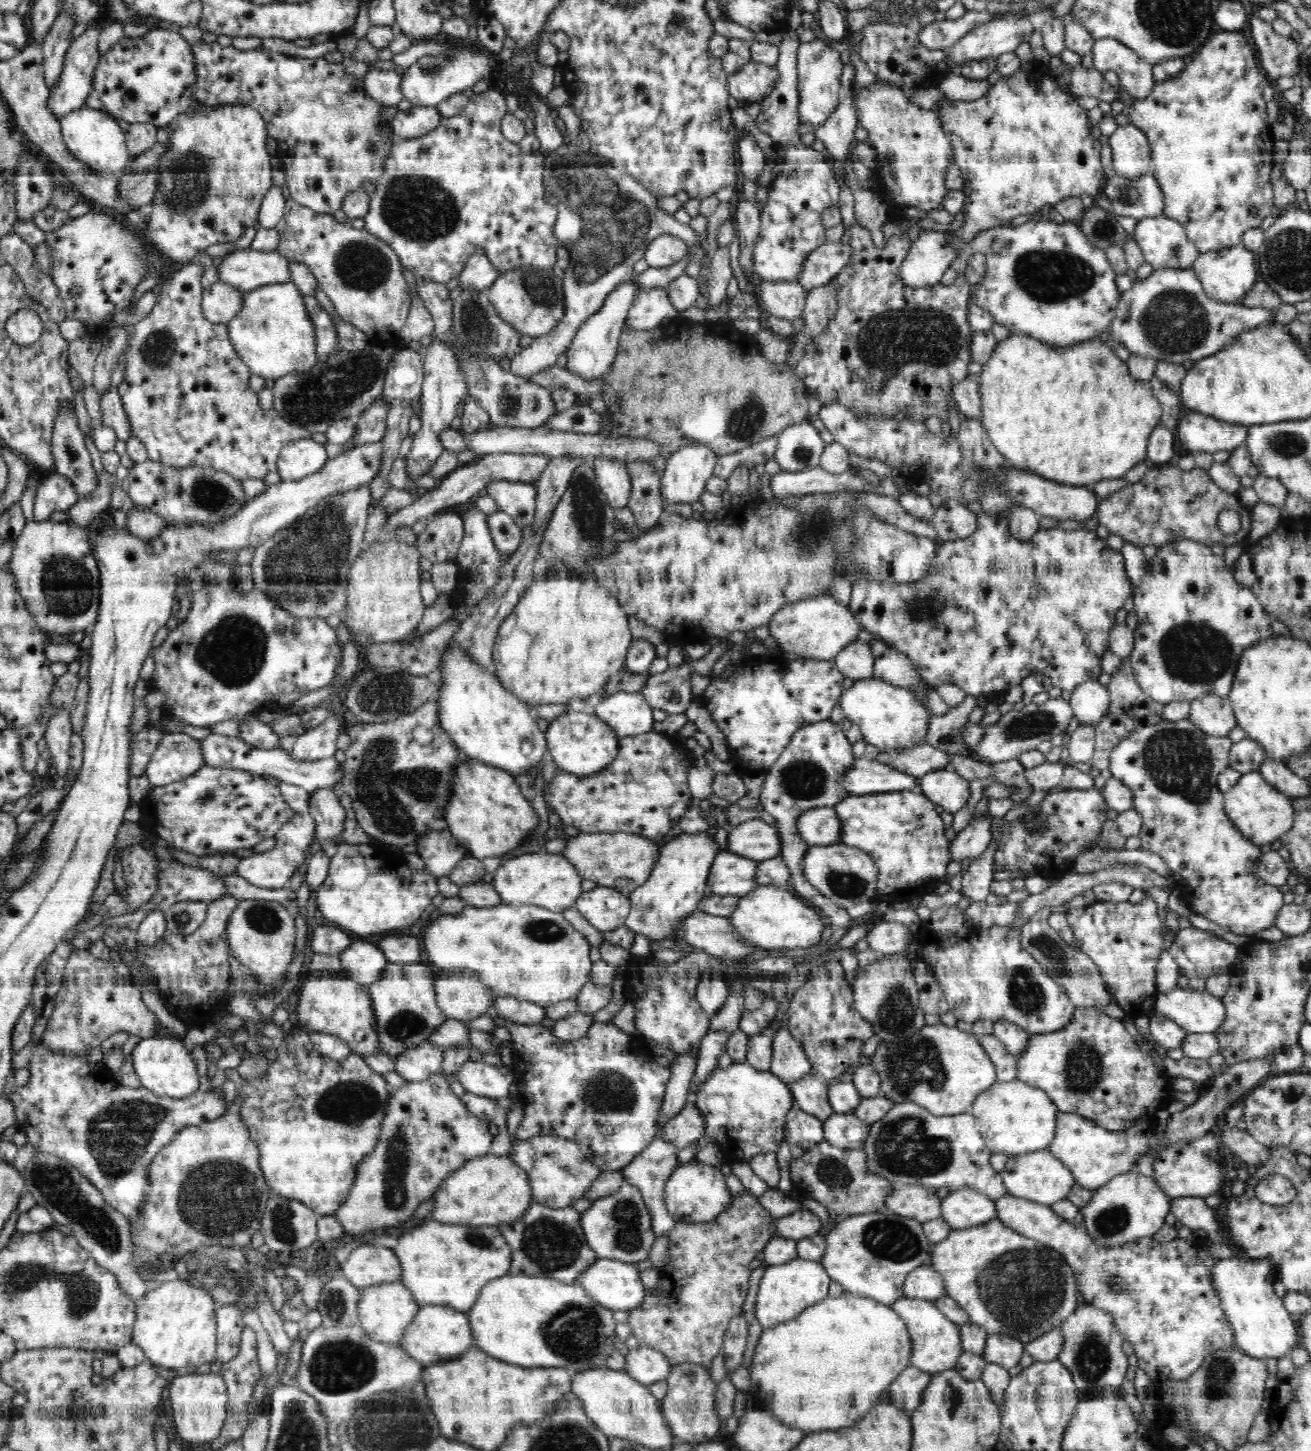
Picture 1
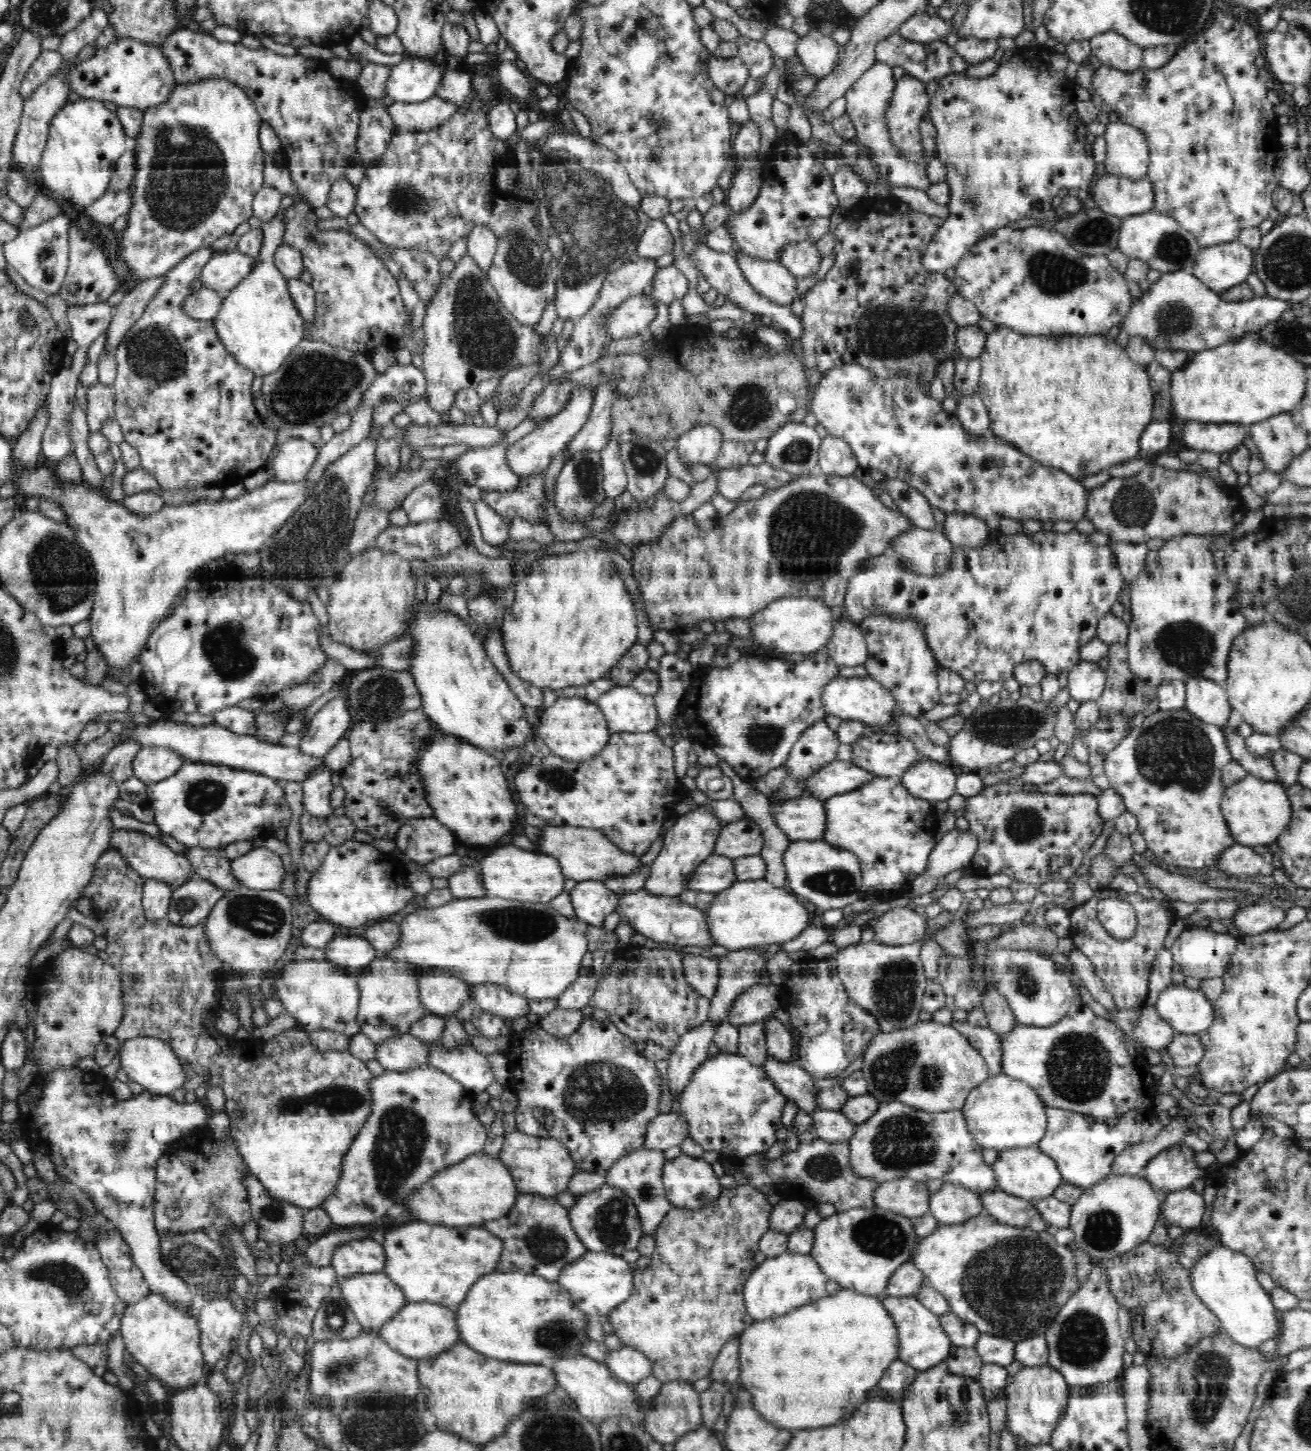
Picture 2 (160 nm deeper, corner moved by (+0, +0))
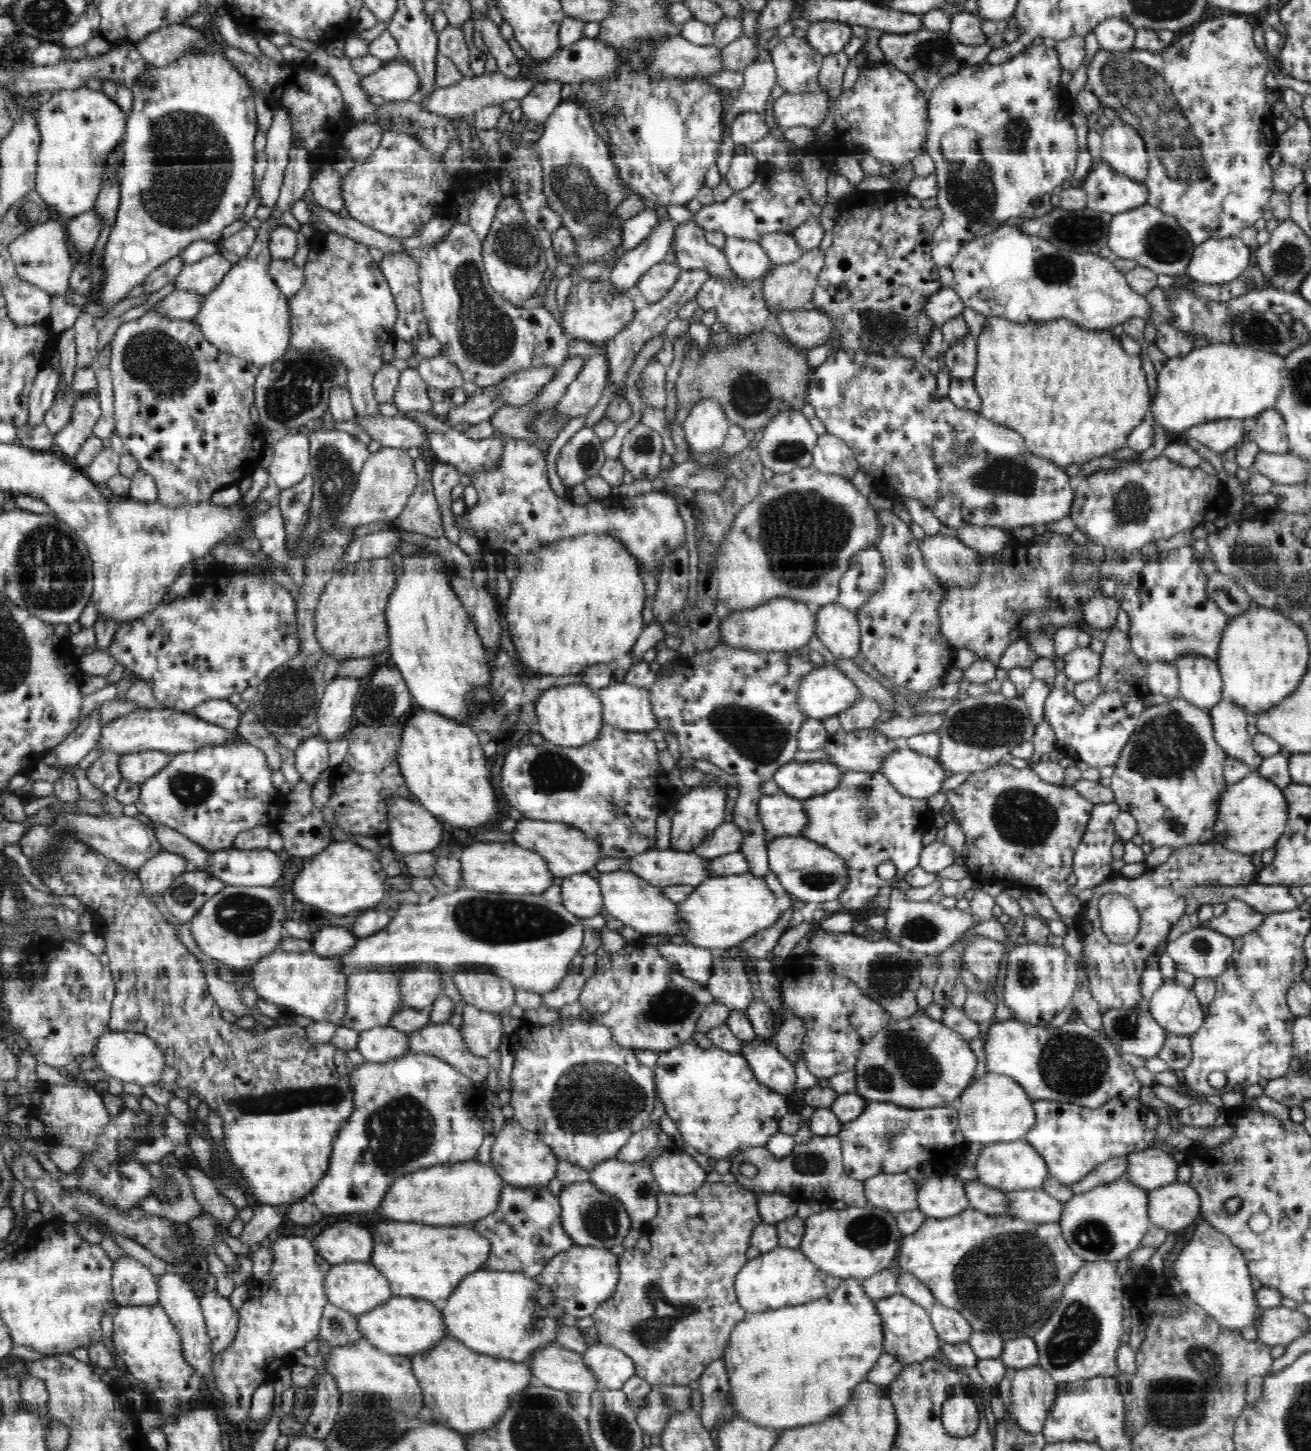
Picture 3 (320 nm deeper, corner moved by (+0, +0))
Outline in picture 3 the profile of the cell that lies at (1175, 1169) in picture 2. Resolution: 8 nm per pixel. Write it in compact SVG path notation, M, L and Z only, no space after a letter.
M1156 1146L1142 1152L1130 1153L1128 1170L1123 1178L1148 1192L1177 1182L1179 1166L1166 1152L1165 1147Z

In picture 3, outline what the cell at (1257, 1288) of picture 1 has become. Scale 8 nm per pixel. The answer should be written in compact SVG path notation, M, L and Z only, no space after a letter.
M1202 1221L1177 1254L1173 1278L1182 1293L1202 1307L1218 1324L1241 1332L1244 1326L1256 1326L1261 1315L1252 1287L1248 1262L1243 1252L1210 1222Z

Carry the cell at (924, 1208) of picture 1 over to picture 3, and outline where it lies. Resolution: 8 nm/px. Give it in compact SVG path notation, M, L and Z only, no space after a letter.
M907 1173L879 1174L863 1181L864 1195L873 1206L893 1214L918 1209L920 1184Z

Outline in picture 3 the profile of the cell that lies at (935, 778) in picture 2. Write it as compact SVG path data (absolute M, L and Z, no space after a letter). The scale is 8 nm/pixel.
M910 748L896 749L887 754L878 772L900 794L917 799L928 799L940 793L944 782L954 780L936 758L914 752Z

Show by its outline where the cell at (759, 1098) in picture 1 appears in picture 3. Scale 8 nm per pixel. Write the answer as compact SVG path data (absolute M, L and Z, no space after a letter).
M691 1041L667 1051L657 1051L657 1054L658 1059L655 1064L655 1092L657 1092L657 1097L660 1098L660 1102L662 1102L666 1114L668 1114L672 1121L676 1123L678 1131L682 1134L684 1141L694 1147L699 1153L706 1155L708 1158L716 1159L716 1161L721 1159L729 1160L731 1157L736 1156L736 1154L743 1152L744 1150L756 1147L766 1147L768 1140L770 1140L774 1134L779 1132L780 1120L783 1119L783 1116L791 1107L790 1097L780 1094L773 1088L756 1080L754 1073L749 1067L748 1061L741 1055L741 1053L731 1053L715 1047L714 1045L710 1048L701 1048L698 1047L695 1042Z

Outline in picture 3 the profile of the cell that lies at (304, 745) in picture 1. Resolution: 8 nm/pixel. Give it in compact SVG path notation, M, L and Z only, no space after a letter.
M336 677L326 686L317 715L317 734L326 742L345 738L356 725L353 712L359 688L360 679L353 677Z

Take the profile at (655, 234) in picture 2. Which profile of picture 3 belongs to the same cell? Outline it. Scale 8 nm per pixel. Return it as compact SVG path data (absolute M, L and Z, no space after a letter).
M644 208L636 216L626 219L622 226L622 248L624 251L634 250L644 240L648 240L650 232L658 226L658 214L655 210Z

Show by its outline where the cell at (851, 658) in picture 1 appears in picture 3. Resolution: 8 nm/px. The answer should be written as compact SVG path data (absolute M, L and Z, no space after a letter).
M838 602L815 607L815 612L818 639L835 657L854 660L862 644L857 614Z

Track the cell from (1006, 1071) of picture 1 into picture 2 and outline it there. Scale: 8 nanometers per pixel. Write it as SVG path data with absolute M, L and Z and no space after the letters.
M967 1020L952 1021L951 1025L961 1032L969 1043L980 1051L993 1074L1001 1072L1001 1042L999 1034L989 1026L986 1028L972 1026Z

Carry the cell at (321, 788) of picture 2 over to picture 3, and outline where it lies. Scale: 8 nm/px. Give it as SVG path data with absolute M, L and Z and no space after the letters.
M316 731L315 735L299 742L294 758L302 780L314 787L322 771L330 767L328 742Z

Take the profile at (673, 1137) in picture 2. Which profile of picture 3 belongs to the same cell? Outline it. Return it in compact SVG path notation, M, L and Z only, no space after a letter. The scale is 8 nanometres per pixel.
M650 1123L639 1132L636 1132L620 1150L616 1159L624 1163L636 1163L642 1161L650 1152L660 1144L658 1133L662 1131L660 1124Z

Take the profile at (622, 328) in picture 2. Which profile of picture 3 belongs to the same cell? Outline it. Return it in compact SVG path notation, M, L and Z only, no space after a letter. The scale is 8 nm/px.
M604 278L594 281L583 279L576 286L572 286L568 292L568 304L562 310L560 324L563 333L569 338L588 340L592 344L603 345L608 339L626 328L636 316L634 302L624 293L617 293L611 289L611 284Z

